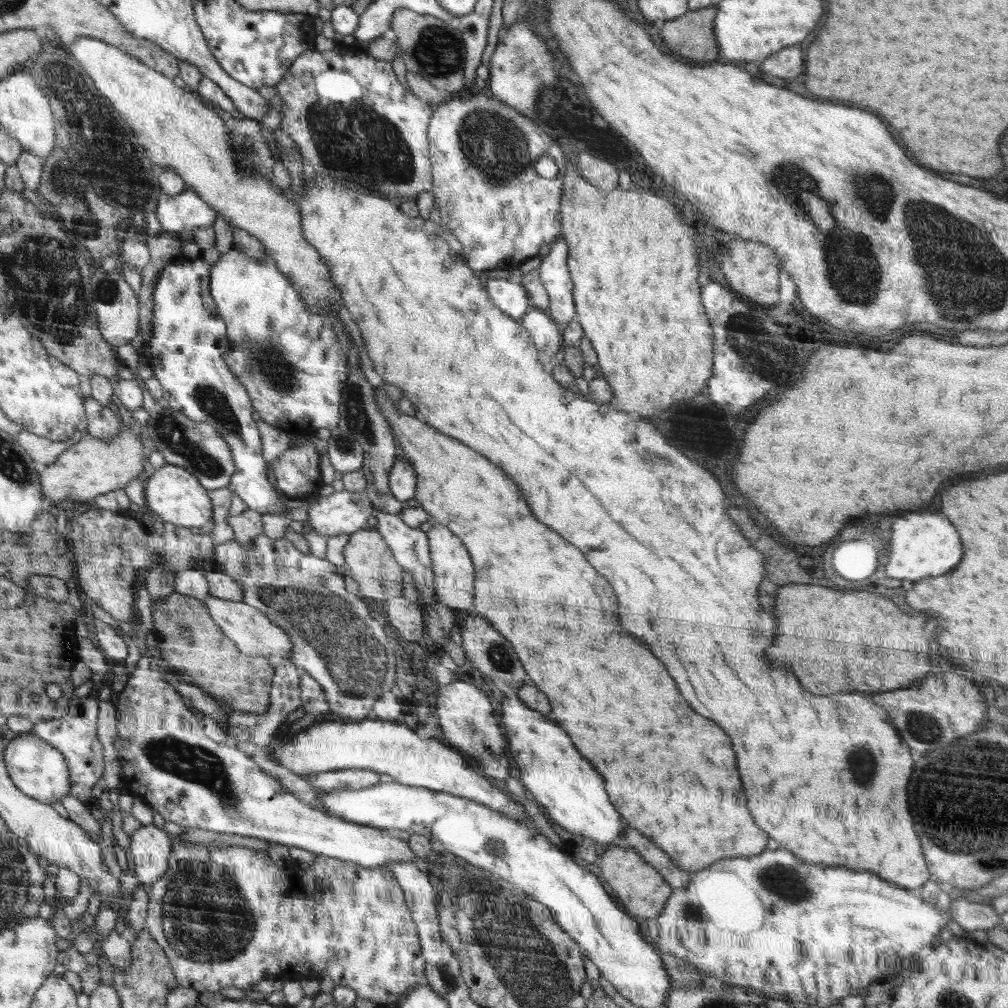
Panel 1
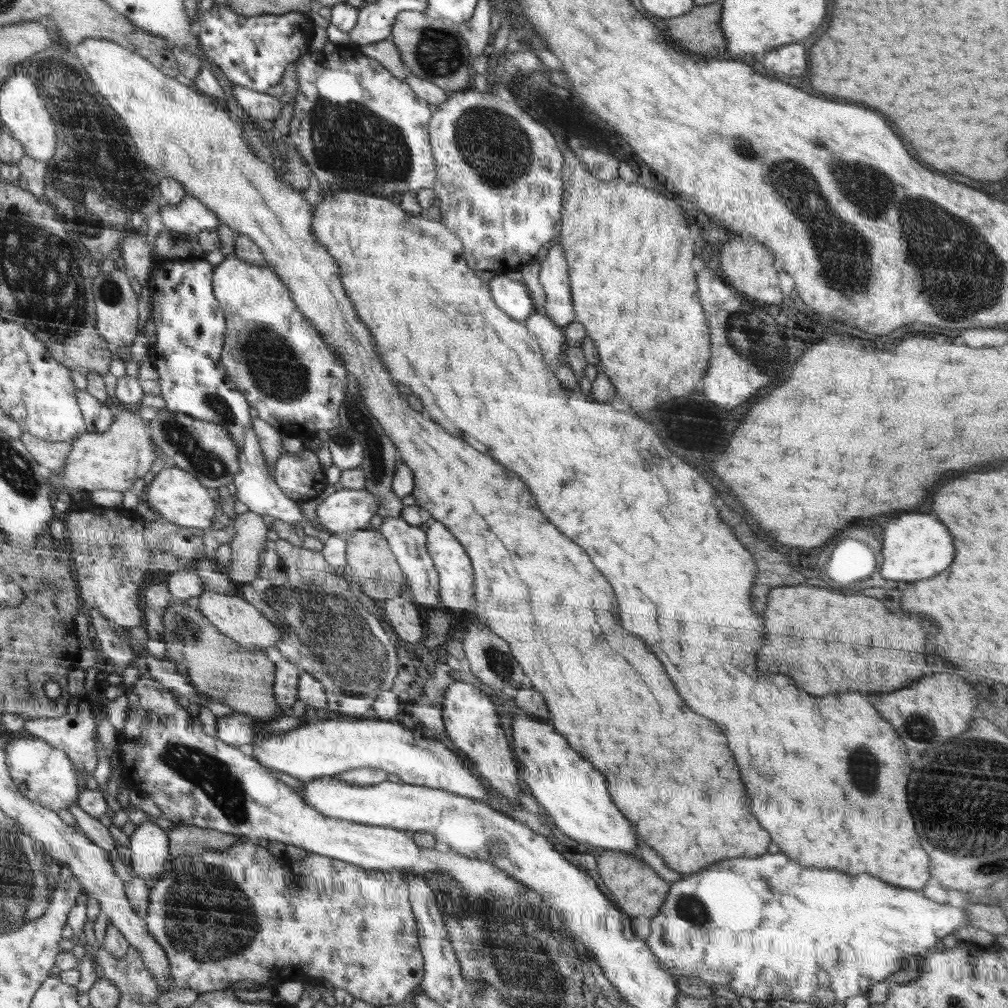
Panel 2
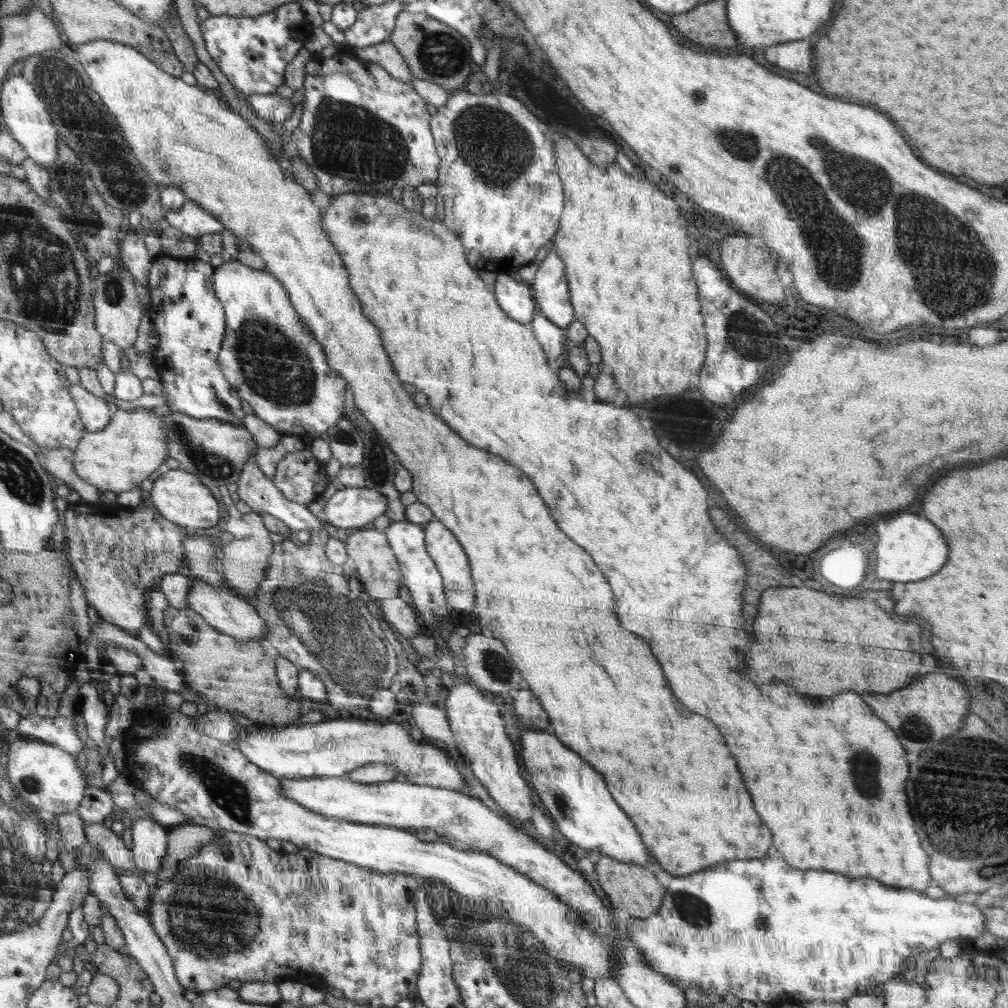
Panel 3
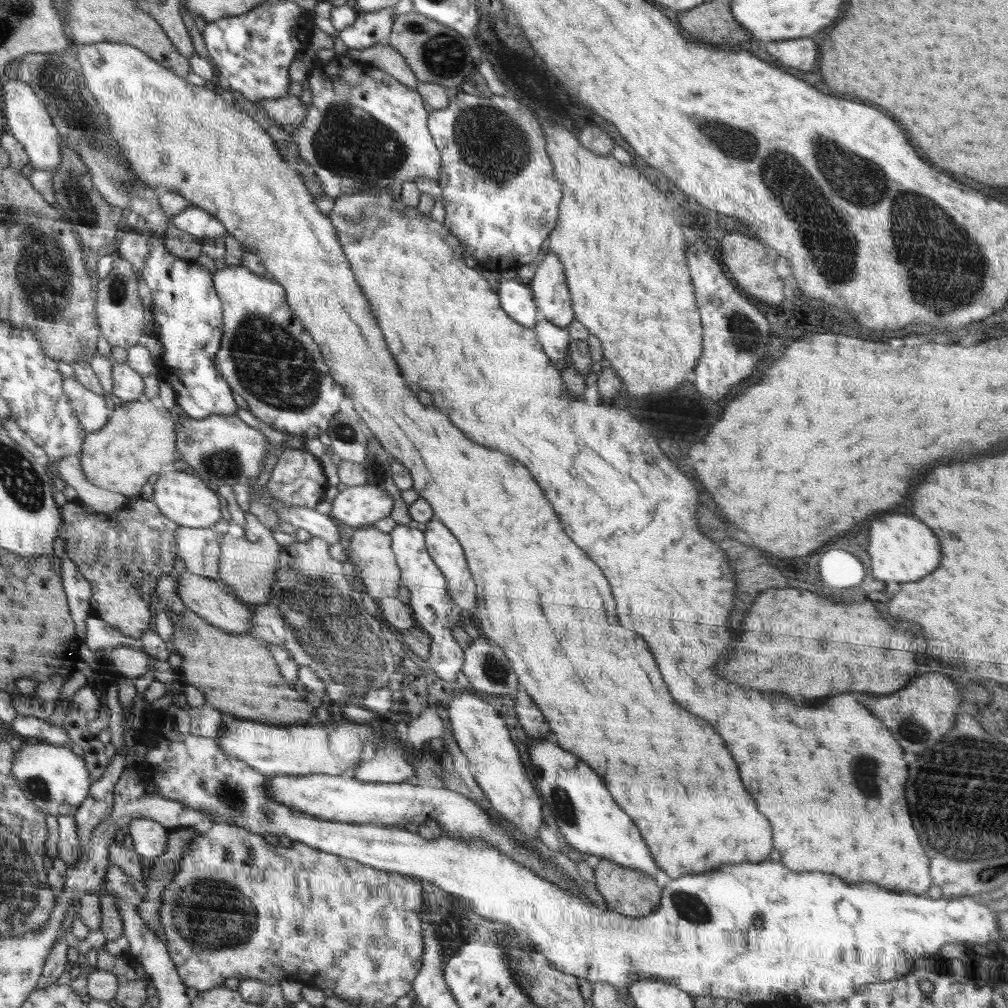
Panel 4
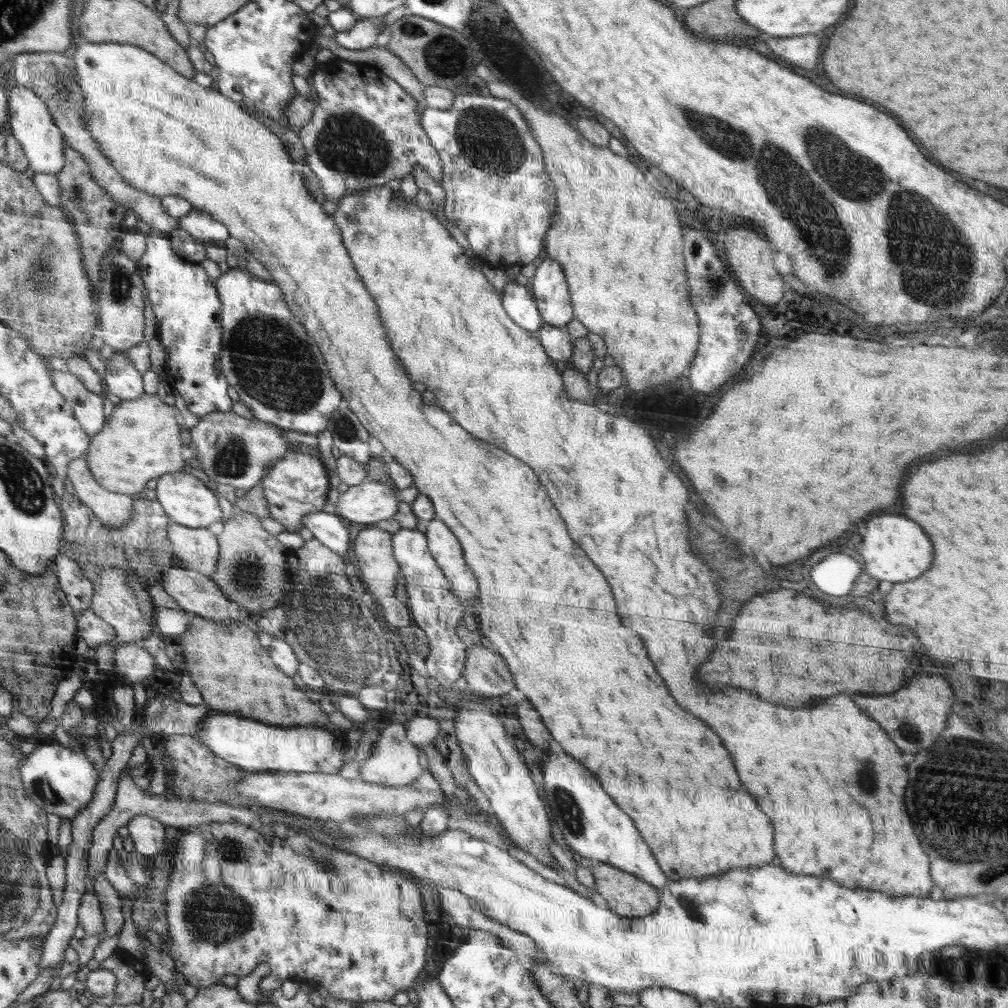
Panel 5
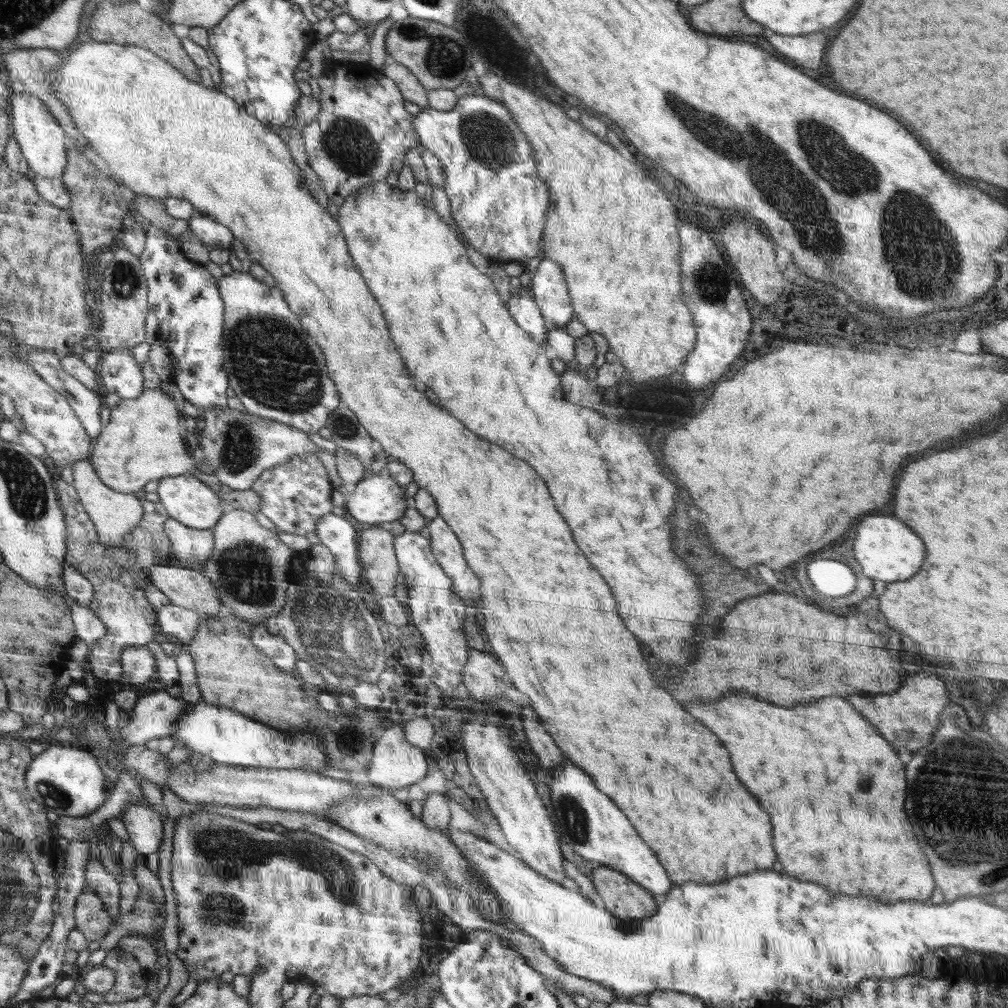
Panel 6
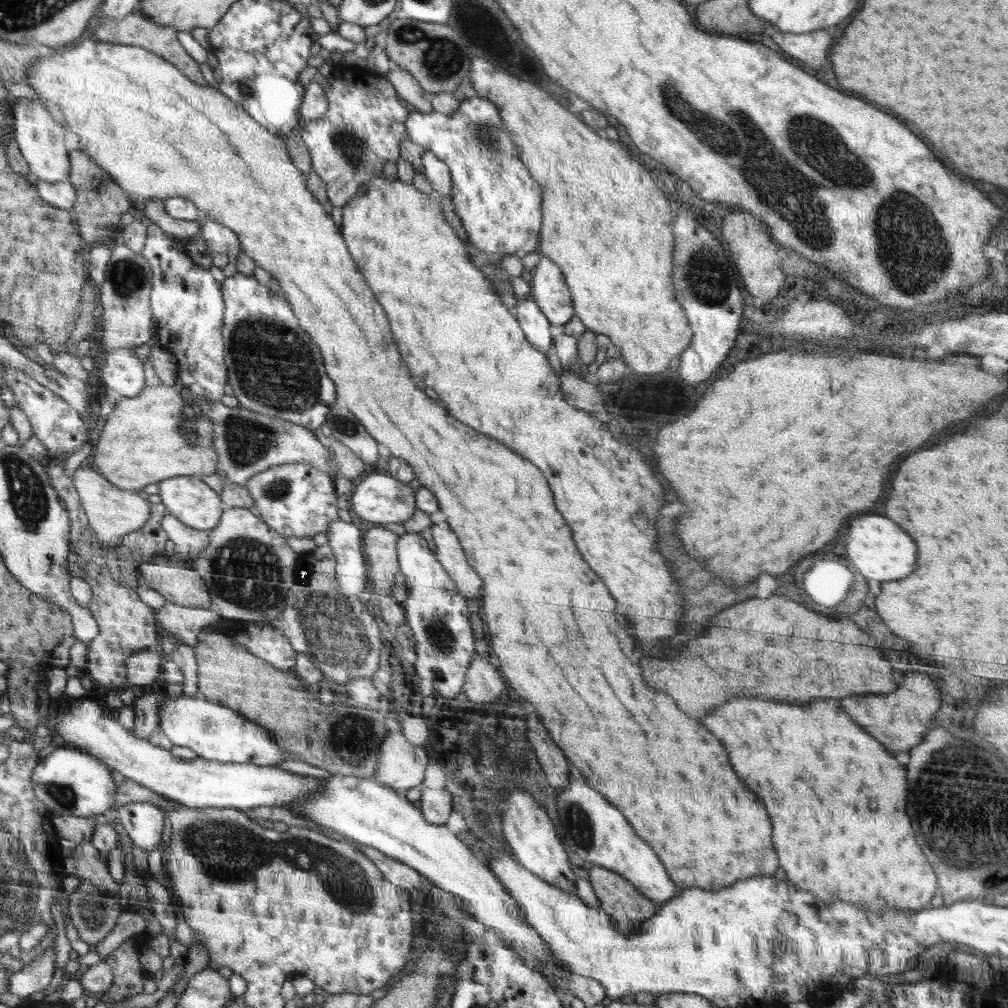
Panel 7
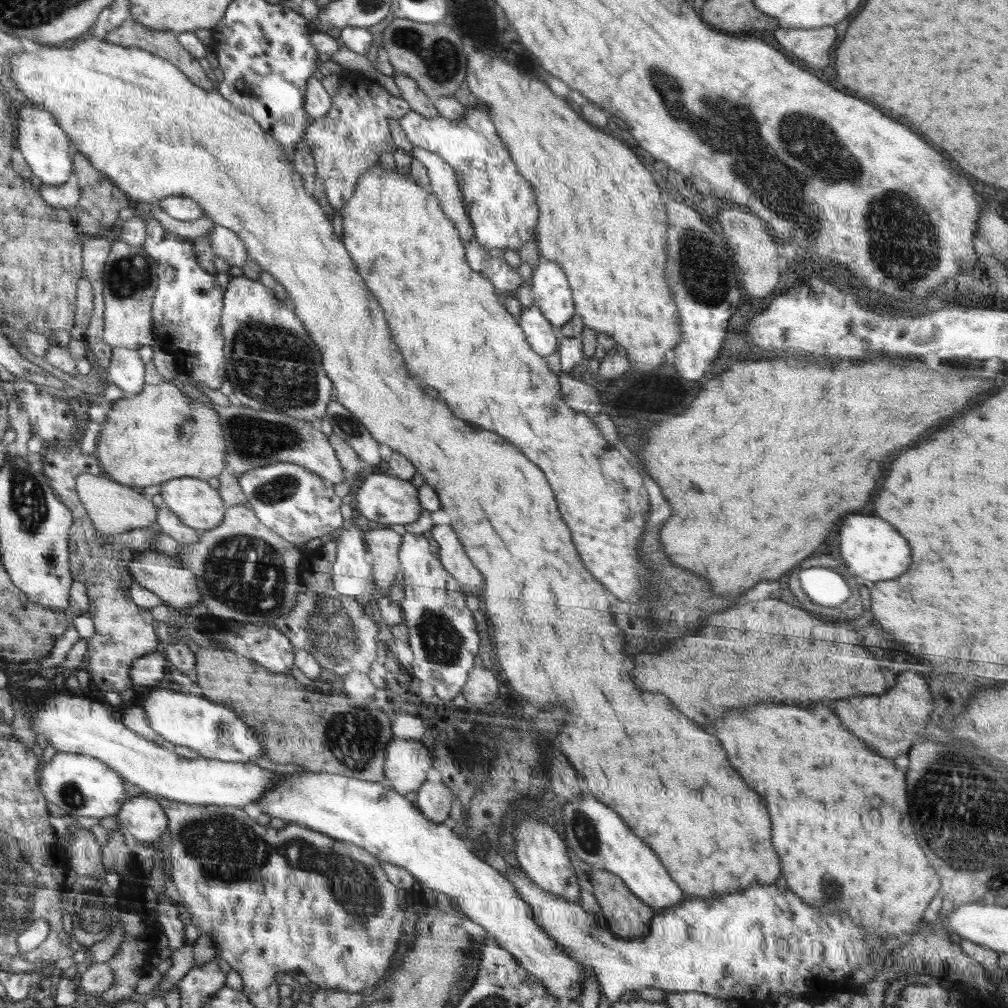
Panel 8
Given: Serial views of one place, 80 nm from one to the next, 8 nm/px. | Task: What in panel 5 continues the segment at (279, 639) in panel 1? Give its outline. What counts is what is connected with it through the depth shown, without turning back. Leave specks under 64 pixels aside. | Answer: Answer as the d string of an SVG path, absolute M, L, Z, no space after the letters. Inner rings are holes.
M172 567L161 574L165 591L184 611L217 622L231 620L228 606L231 600L204 573L182 567Z

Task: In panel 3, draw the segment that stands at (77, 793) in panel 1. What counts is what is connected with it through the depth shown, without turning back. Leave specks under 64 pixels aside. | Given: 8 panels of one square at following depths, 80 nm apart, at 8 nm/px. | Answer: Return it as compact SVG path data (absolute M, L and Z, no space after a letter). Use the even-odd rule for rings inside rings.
M36 714L27 715L20 718L16 730L20 735L34 736L34 738L53 744L76 757L85 750L85 741L78 734L74 716L75 714L68 718L46 718Z

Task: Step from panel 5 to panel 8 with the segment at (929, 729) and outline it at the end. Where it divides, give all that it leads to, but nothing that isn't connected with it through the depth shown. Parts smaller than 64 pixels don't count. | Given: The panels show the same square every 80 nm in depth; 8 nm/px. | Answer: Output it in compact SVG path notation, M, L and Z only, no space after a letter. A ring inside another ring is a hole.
M916 672L900 674L896 686L888 688L888 692L882 696L854 696L838 700L834 704L834 712L838 714L842 724L850 732L854 732L854 736L866 740L866 744L870 744L870 748L874 748L880 756L884 752L886 758L896 758L910 750L918 732L926 726L932 710L934 698L928 690L926 680Z

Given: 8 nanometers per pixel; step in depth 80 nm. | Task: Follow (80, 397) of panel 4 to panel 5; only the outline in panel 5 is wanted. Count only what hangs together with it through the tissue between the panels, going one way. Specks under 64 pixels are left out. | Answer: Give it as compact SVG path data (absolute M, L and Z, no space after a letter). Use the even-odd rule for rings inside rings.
M53 371L53 383L73 408L81 427L93 438L104 428L104 399L88 390L72 373Z

